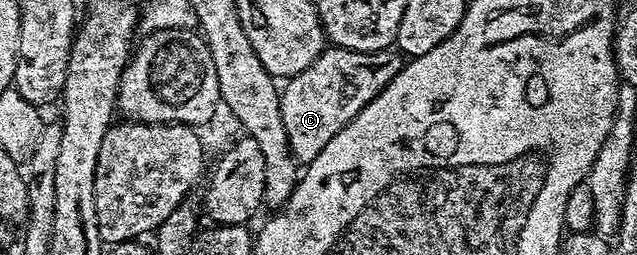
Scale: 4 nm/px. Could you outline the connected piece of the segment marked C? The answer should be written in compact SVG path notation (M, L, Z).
M328 45L309 68L288 79L280 93L279 111L292 155L300 163L312 162L333 136L396 78L404 65L404 59L394 49L357 52Z

